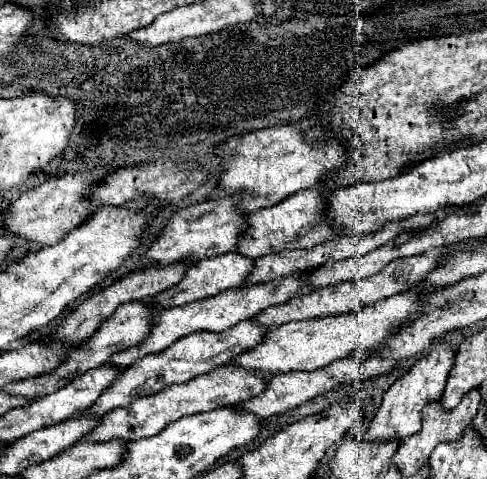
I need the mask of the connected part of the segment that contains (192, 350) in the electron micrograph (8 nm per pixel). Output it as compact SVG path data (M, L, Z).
M243 320L241 324L235 324L233 328L213 334L213 332L197 332L197 334L189 334L181 340L177 340L175 344L171 344L169 348L165 348L163 352L157 354L149 354L145 358L139 358L137 362L133 362L103 394L101 400L97 400L97 404L93 404L93 408L87 408L83 414L85 416L103 416L115 408L127 406L133 400L141 398L141 396L149 396L155 394L167 386L173 384L183 384L199 374L205 374L217 366L223 366L227 362L231 362L235 356L239 356L241 352L253 348L255 344L261 342L263 334L267 332L265 326L257 326L253 320Z

